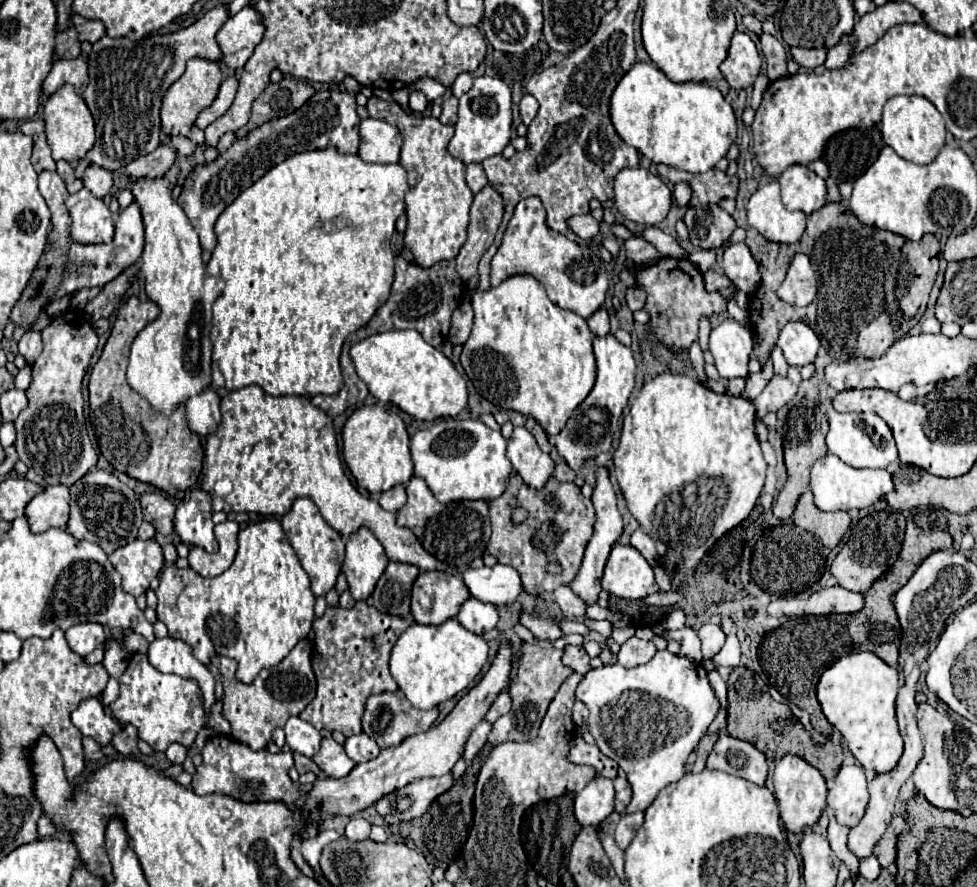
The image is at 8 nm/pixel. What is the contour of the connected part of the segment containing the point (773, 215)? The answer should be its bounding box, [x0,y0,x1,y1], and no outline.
[747,181,807,243]

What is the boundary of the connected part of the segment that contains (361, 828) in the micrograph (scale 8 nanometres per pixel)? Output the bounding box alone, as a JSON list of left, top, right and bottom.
[345,817,371,841]

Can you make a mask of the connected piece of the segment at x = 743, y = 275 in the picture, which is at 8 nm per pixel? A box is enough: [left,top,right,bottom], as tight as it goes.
[723,243,761,293]

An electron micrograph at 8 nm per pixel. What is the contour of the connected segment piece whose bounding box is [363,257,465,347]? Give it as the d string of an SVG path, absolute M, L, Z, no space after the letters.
M395 257L395 281L391 287L391 297L383 303L383 307L373 315L373 319L365 325L365 333L383 333L391 329L415 329L421 337L439 347L449 331L449 317L455 307L461 305L465 293L465 283L455 271L455 259L439 261L429 269L421 269L417 265L407 263L403 257Z

